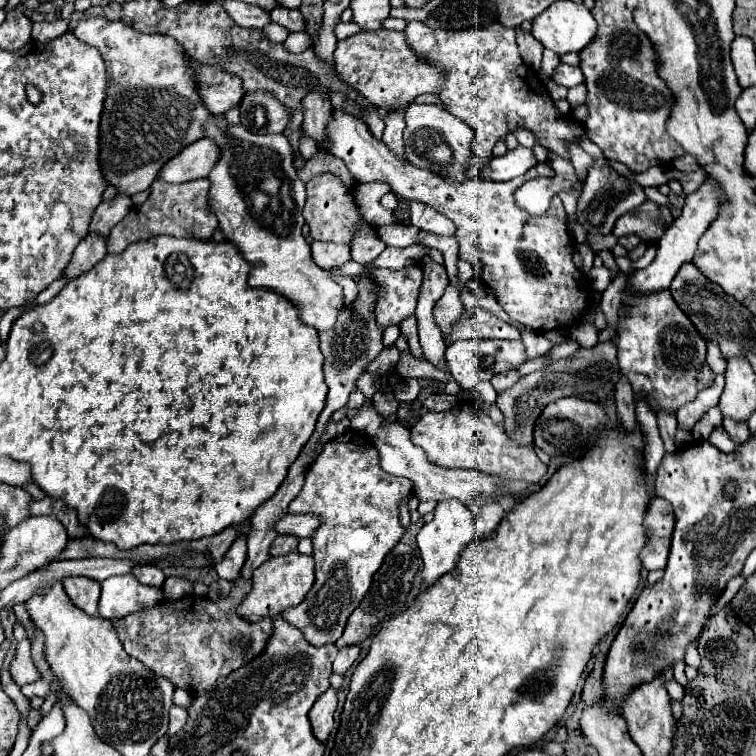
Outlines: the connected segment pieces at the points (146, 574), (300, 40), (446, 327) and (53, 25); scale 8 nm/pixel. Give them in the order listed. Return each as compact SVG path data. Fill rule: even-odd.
M137 565L131 569L131 575L135 575L143 585L161 587L165 581L165 575L163 575L161 567L157 567L157 565Z
M301 31L301 33L291 33L285 43L283 43L291 53L301 53L305 49L311 47L311 35L307 31Z
M449 285L449 289L443 293L443 297L433 307L433 319L435 319L437 327L443 331L443 337L445 337L445 345L447 347L451 345L451 341L449 341L451 325L459 319L461 311L463 311L463 303L459 299L459 291Z
M57 20L54 22L36 22L33 24L31 36L35 41L47 43L68 30L69 20Z

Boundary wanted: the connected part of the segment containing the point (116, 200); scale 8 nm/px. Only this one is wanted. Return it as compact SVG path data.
M117 195L109 201L101 201L101 205L95 209L89 231L109 235L111 227L115 227L131 211L131 207L133 207L133 201L127 195Z

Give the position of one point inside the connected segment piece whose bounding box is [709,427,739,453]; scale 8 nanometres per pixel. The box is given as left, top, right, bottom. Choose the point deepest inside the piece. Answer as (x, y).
(719, 438)

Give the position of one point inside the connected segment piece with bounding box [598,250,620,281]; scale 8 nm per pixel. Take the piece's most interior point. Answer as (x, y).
(607, 257)

